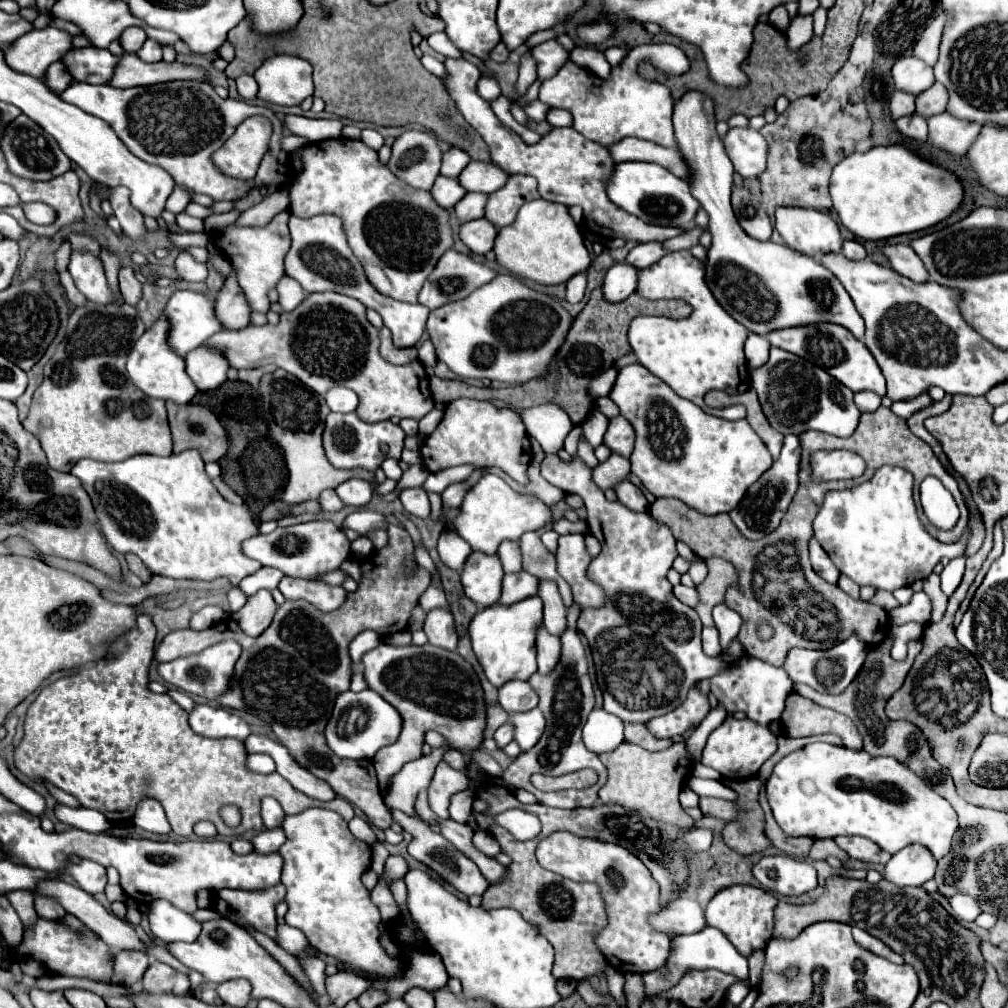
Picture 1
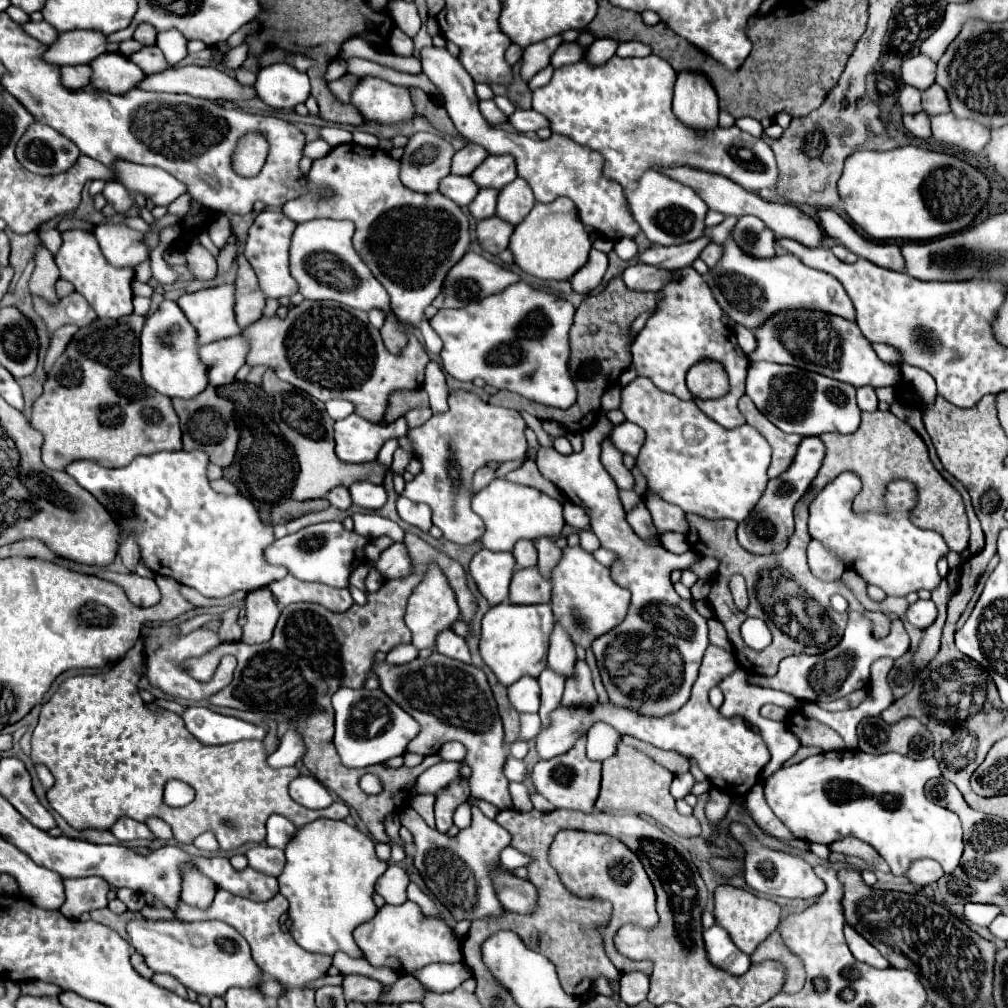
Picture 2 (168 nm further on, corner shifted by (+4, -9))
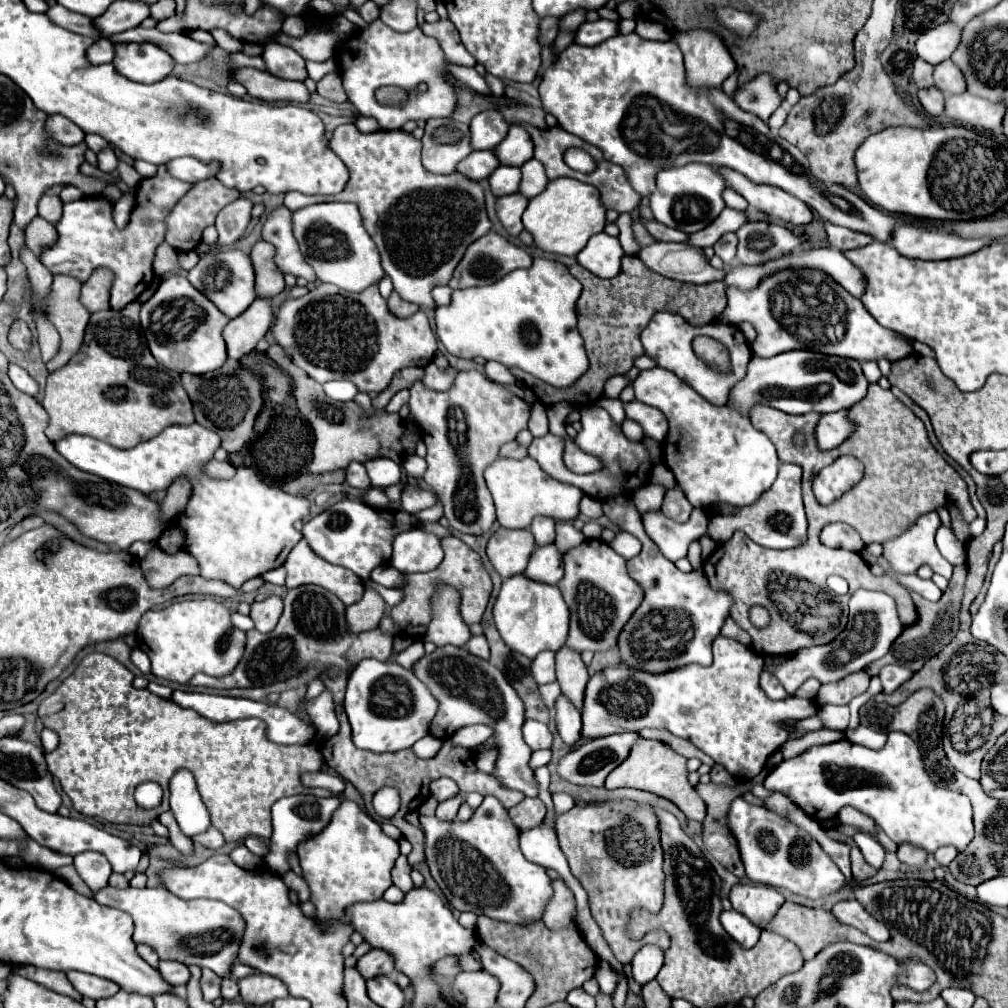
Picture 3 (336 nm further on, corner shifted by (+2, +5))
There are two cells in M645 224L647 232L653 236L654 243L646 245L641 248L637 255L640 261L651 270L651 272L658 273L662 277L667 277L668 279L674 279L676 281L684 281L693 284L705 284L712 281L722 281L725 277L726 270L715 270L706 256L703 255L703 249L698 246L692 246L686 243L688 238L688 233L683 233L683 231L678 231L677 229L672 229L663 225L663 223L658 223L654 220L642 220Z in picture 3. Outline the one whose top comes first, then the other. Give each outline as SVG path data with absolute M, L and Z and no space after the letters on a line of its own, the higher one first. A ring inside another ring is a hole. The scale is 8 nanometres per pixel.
M642 220L642 223L645 224L647 232L653 236L654 242L686 242L688 238L688 233L672 229L663 223L658 223L658 221Z
M654 242L635 256L651 272L668 279L693 284L722 281L726 270L715 270L703 254L703 249L686 242Z

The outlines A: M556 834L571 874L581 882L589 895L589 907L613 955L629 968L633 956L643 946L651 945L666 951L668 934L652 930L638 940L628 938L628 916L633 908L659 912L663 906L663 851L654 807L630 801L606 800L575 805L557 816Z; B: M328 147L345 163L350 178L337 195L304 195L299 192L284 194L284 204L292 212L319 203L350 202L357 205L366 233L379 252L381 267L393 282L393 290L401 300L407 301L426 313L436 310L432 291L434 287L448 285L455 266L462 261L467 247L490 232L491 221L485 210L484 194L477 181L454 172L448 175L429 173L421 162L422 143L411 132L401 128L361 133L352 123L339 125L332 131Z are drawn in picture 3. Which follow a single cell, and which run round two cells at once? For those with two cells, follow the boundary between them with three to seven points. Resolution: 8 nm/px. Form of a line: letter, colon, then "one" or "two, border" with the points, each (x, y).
A: one
B: one

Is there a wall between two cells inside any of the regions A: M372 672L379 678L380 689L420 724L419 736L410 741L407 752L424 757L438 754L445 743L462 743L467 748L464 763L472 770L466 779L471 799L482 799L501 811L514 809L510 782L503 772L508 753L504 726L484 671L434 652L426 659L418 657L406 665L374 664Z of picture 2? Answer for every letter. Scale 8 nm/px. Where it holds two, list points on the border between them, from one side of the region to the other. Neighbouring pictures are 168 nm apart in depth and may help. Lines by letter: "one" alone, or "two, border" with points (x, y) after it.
A: one

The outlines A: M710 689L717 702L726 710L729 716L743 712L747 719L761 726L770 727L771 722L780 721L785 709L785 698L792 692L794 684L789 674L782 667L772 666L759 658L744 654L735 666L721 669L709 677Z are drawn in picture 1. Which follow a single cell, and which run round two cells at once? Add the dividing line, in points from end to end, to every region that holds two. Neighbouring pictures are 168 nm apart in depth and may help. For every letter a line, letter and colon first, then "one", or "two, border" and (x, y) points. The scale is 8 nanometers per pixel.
A: one

